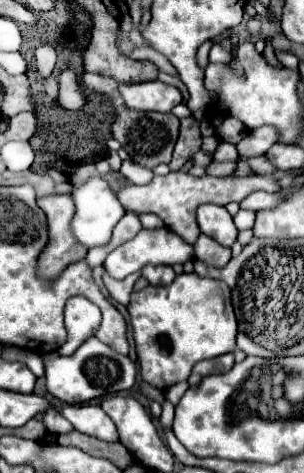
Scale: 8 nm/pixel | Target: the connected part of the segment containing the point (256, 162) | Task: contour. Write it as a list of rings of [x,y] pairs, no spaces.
[[[265,156],[249,158],[247,162],[251,164],[251,168],[253,168],[257,174],[273,174],[273,172],[277,172],[277,170],[279,170],[279,168],[277,168],[277,166],[273,166]]]

